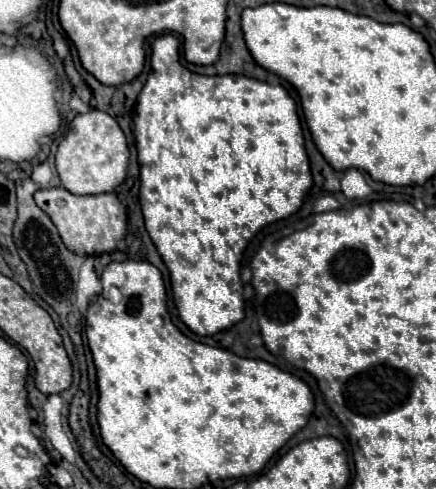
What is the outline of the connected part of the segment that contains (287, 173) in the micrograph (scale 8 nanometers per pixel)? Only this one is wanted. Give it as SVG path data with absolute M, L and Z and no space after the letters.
M169 33L157 37L153 41L151 49L153 49L153 55L151 55L153 71L151 71L145 87L139 93L137 107L135 107L135 119L133 119L133 125L135 125L133 133L135 133L135 143L137 143L137 151L139 151L139 165L141 165L139 201L141 201L141 209L143 209L143 217L145 217L145 229L151 235L151 239L153 239L157 251L161 253L165 265L169 267L173 299L175 299L175 305L177 305L179 319L197 335L213 335L213 333L219 333L223 329L233 327L235 323L239 323L245 317L243 283L241 283L241 273L239 273L241 271L239 255L243 255L247 243L253 239L253 235L261 227L293 215L303 205L303 197L307 195L307 191L313 185L309 157L307 157L307 151L305 151L305 139L303 139L295 99L289 97L289 91L283 85L269 85L265 81L251 79L251 77L245 77L245 75L207 77L207 75L191 73L187 67L181 65L179 39L175 35L169 35Z

